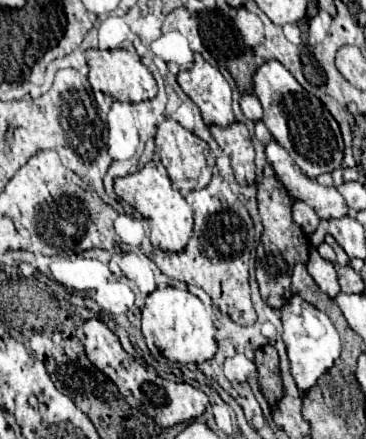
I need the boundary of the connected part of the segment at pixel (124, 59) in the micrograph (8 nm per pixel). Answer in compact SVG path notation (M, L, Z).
M87 49L85 55L89 65L89 83L93 92L103 91L105 95L111 95L117 101L129 101L129 103L139 103L155 97L157 83L151 71L141 63L137 53L129 53L127 49L109 49L103 51L103 55L95 55L93 49Z

